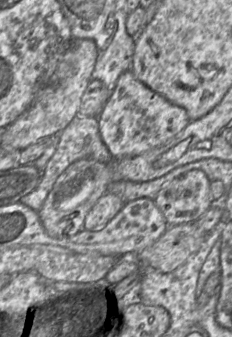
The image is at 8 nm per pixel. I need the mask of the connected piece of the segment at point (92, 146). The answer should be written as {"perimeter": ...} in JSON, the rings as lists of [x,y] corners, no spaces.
{"perimeter":[[[77,114],[60,132],[60,135],[57,136],[57,149],[47,162],[38,186],[28,195],[21,198],[20,202],[36,211],[39,211],[56,179],[70,164],[80,159],[93,159],[103,163],[110,163],[114,160],[101,139],[97,117]]]}

